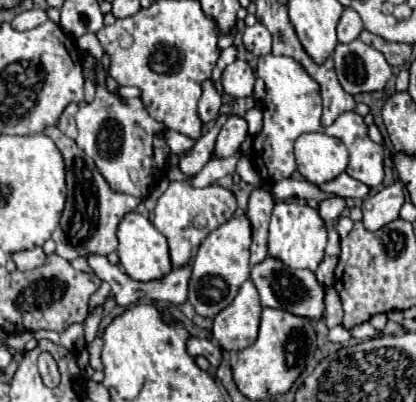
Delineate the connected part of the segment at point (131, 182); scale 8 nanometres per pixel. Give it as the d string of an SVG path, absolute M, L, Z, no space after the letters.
M96 34L80 36L78 46L86 48L98 60L98 70L96 70L98 82L96 82L94 102L80 106L80 110L76 114L76 124L78 124L76 144L88 156L92 156L96 168L100 170L100 174L104 176L104 180L110 184L110 188L114 192L146 198L152 182L164 172L166 158L170 154L166 140L160 136L164 130L164 124L160 124L148 116L140 98L122 102L118 96L108 92L104 68L100 64L100 56L104 54L104 50L102 50Z

